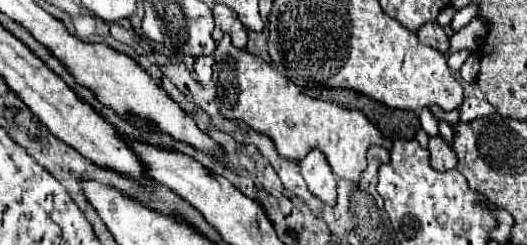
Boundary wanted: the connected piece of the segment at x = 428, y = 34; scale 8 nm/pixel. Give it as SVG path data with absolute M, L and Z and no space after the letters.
M426 22L418 28L418 38L422 44L432 46L436 50L440 50L442 54L446 54L448 50L448 34L444 32L444 28L438 22Z

